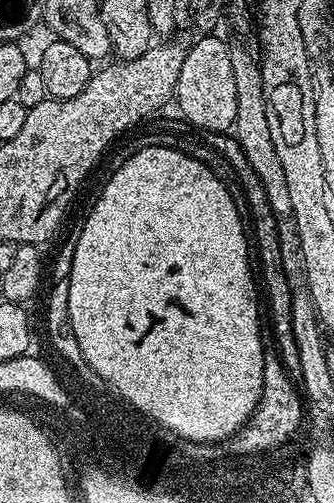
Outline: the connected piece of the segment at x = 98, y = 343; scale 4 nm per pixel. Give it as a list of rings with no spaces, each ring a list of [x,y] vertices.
[[[154,145],[153,147],[145,147],[144,149],[135,149],[132,157],[127,157],[115,169],[115,174],[108,179],[103,185],[103,190],[99,193],[99,198],[95,201],[95,206],[87,213],[87,218],[83,221],[83,230],[80,231],[79,237],[74,238],[75,250],[73,251],[73,263],[71,264],[71,272],[69,280],[66,282],[67,291],[67,319],[71,322],[71,330],[79,344],[81,355],[87,361],[87,369],[92,373],[101,375],[101,379],[107,381],[116,394],[124,402],[135,401],[142,408],[152,408],[157,419],[157,423],[164,429],[172,431],[177,436],[189,441],[198,442],[226,442],[239,429],[247,424],[247,420],[253,415],[253,411],[257,407],[257,403],[261,399],[261,387],[263,386],[263,355],[265,346],[263,346],[263,333],[259,330],[259,313],[261,317],[261,293],[257,288],[257,277],[251,274],[251,265],[253,269],[253,261],[247,258],[247,245],[249,249],[249,237],[243,234],[243,225],[245,229],[245,221],[239,218],[239,209],[235,206],[235,201],[231,198],[231,193],[227,190],[227,185],[206,165],[203,161],[198,161],[195,157],[190,157],[187,153],[182,153],[182,148],[176,147],[170,149],[164,145]]]

